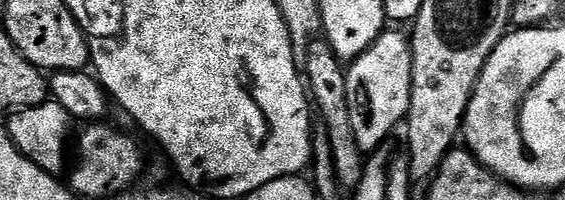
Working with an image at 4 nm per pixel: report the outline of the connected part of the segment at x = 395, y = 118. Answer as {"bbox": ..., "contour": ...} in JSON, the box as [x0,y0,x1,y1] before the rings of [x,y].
{"bbox":[346,30,413,154],"contour":[[[387,30],[346,68],[348,122],[352,122],[358,149],[363,154],[383,147],[387,143],[386,135],[405,121],[406,113],[410,111],[413,57],[407,33],[405,36],[402,32]]]}

